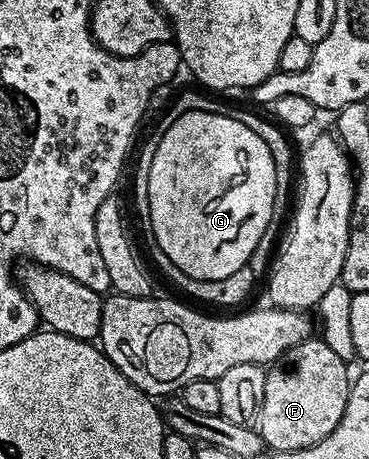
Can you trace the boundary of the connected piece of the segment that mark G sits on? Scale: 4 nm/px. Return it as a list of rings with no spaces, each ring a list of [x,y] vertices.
[[[206,110],[187,112],[186,115],[179,116],[170,127],[165,128],[163,138],[159,140],[159,148],[156,149],[155,158],[151,163],[147,218],[153,225],[153,238],[157,241],[156,249],[169,256],[176,267],[181,268],[187,276],[191,276],[195,280],[204,282],[223,280],[223,276],[232,276],[239,268],[249,265],[259,240],[274,225],[273,209],[277,206],[277,197],[279,197],[279,191],[275,180],[275,160],[271,156],[271,148],[267,148],[267,144],[263,144],[262,138],[255,136],[255,132],[251,132],[251,128],[247,128],[247,124],[235,120],[232,113],[216,114]]]

